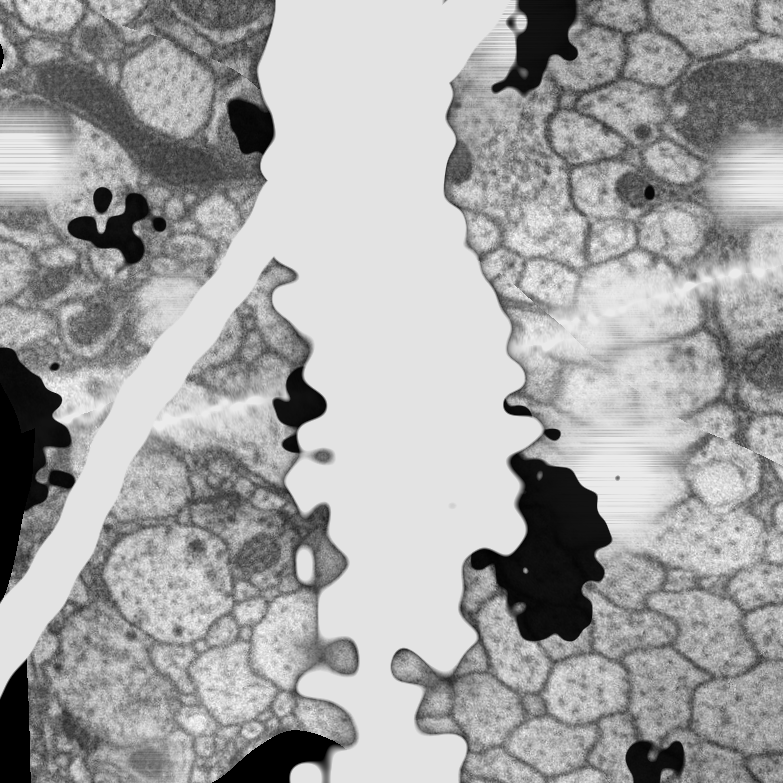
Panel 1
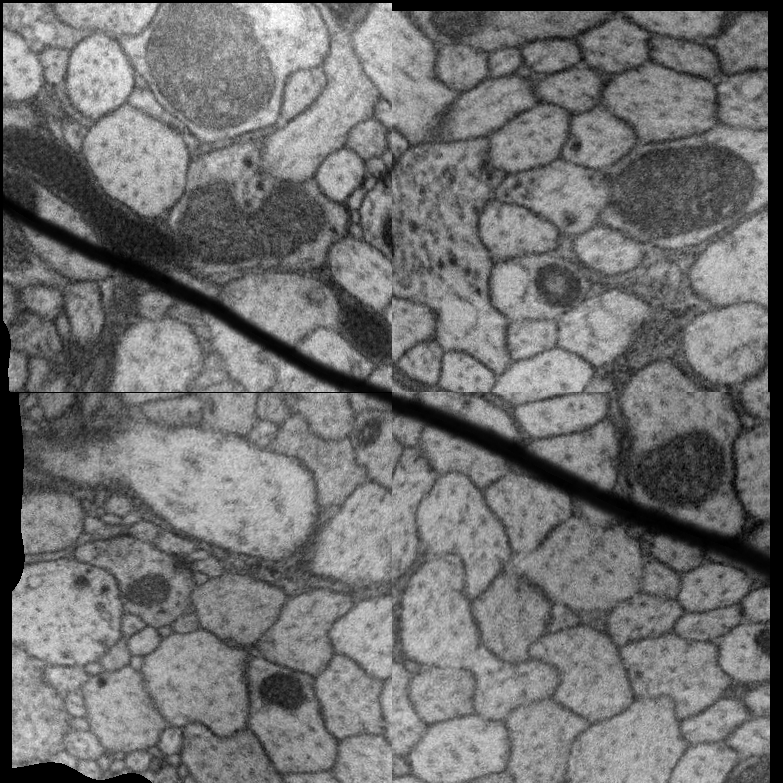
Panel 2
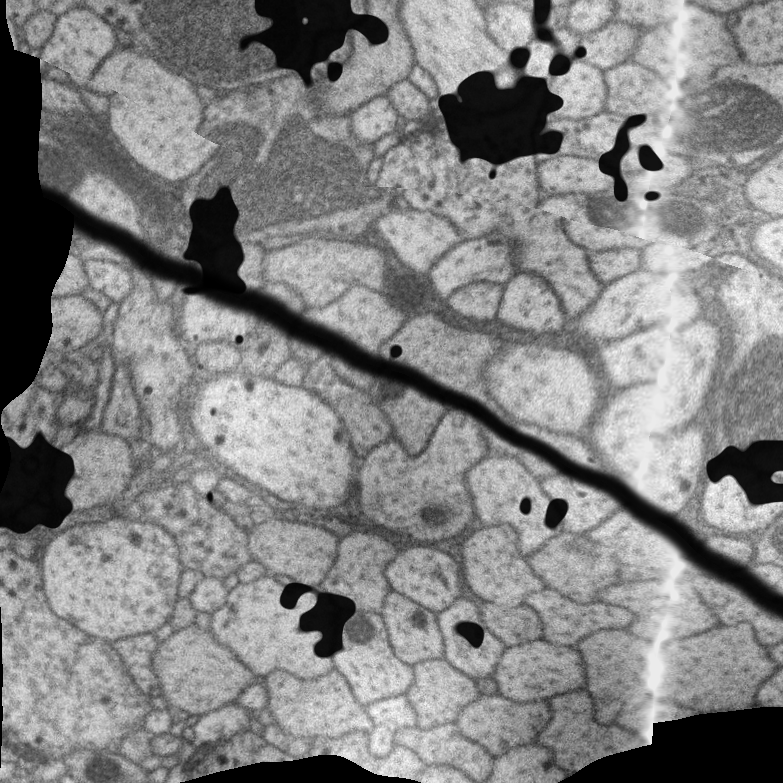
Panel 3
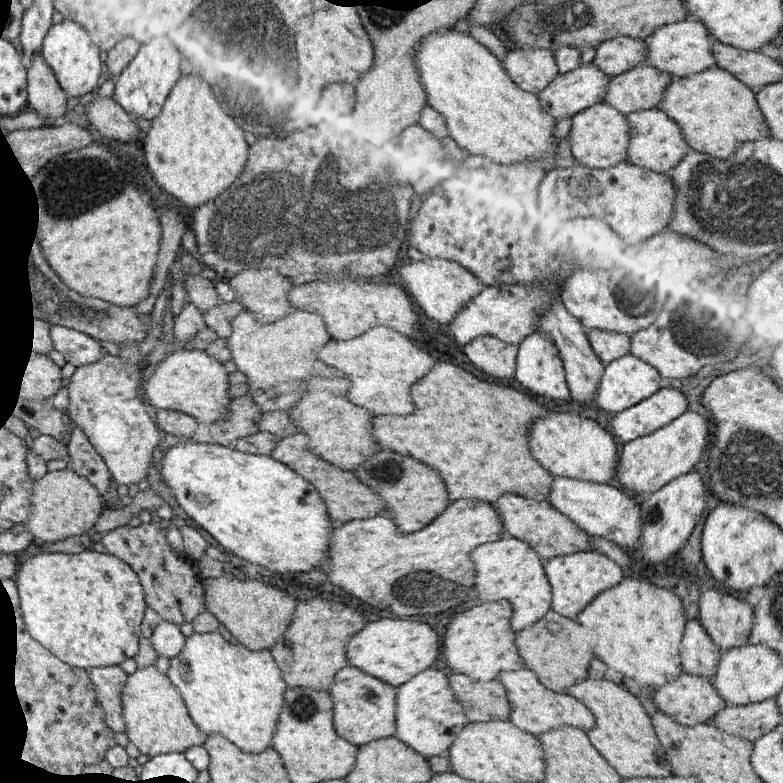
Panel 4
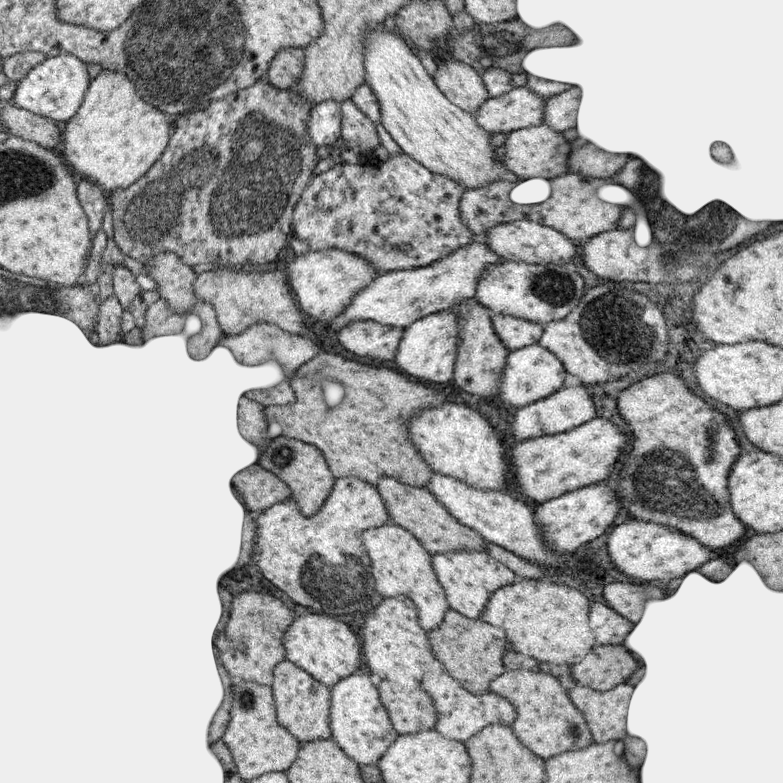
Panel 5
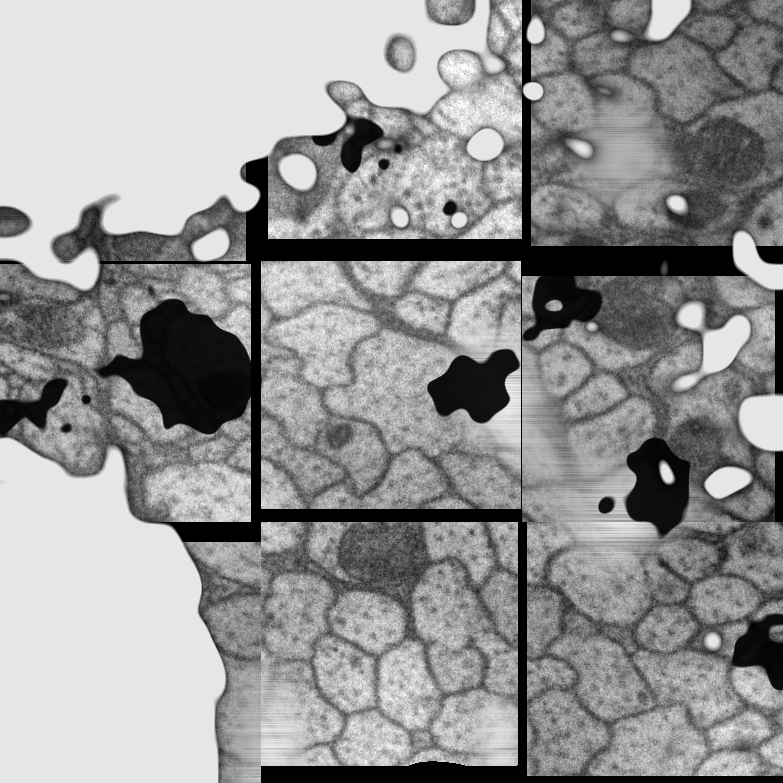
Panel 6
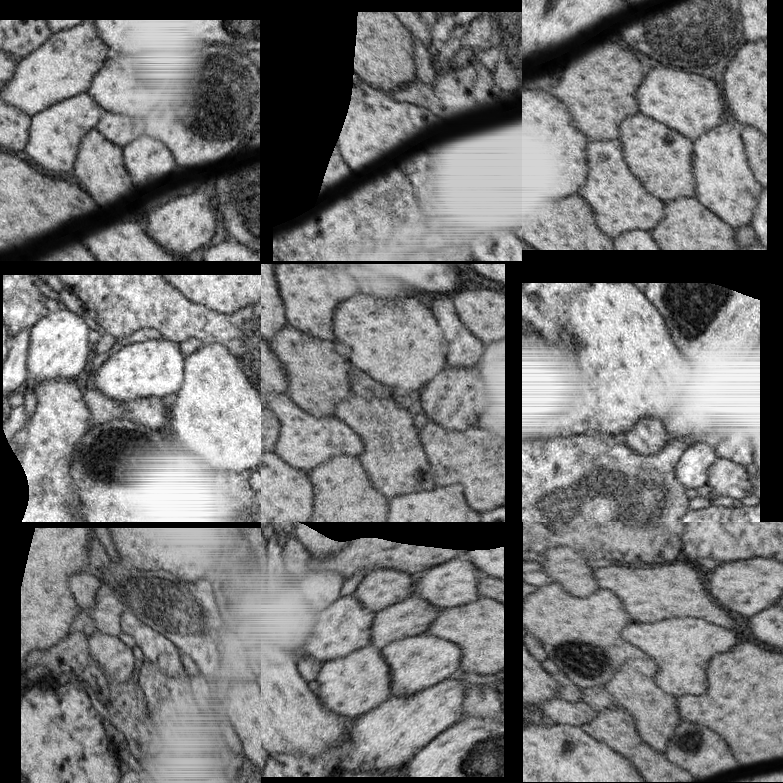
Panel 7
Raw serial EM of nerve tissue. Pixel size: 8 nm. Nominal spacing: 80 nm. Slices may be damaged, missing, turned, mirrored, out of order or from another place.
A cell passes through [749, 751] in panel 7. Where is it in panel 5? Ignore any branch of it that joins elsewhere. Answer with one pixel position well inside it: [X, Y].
[356, 416]

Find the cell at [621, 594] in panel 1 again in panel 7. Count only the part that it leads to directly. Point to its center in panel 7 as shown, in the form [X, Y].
[318, 372]

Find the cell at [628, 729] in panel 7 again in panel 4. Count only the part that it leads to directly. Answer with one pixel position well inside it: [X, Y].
[349, 500]

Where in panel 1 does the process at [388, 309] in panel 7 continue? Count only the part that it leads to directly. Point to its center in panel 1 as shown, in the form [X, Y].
[695, 540]

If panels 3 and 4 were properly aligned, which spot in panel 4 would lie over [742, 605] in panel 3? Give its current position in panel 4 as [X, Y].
[689, 757]

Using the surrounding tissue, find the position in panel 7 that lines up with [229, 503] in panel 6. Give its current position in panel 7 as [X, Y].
[563, 26]

